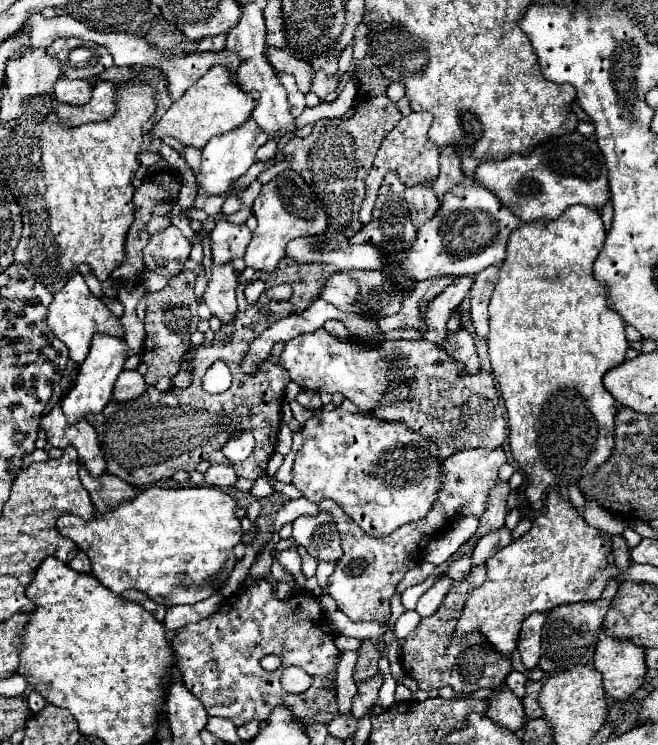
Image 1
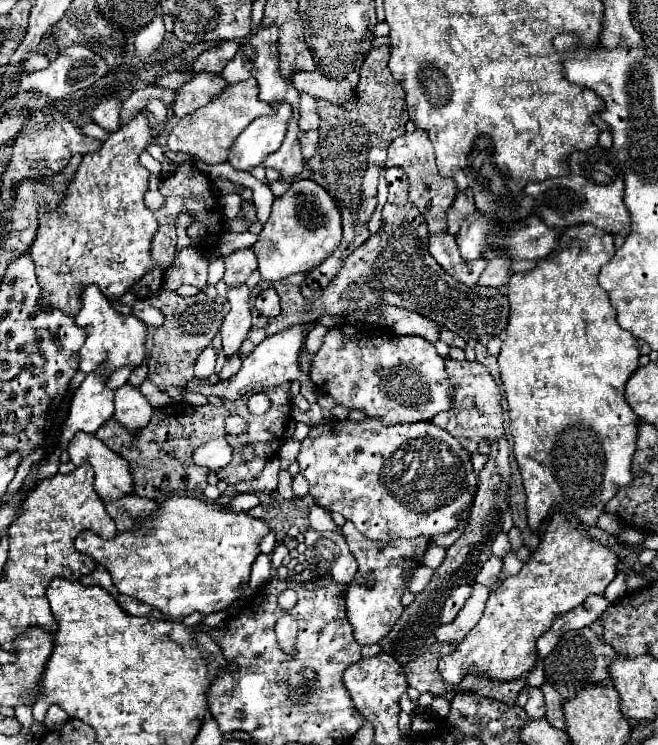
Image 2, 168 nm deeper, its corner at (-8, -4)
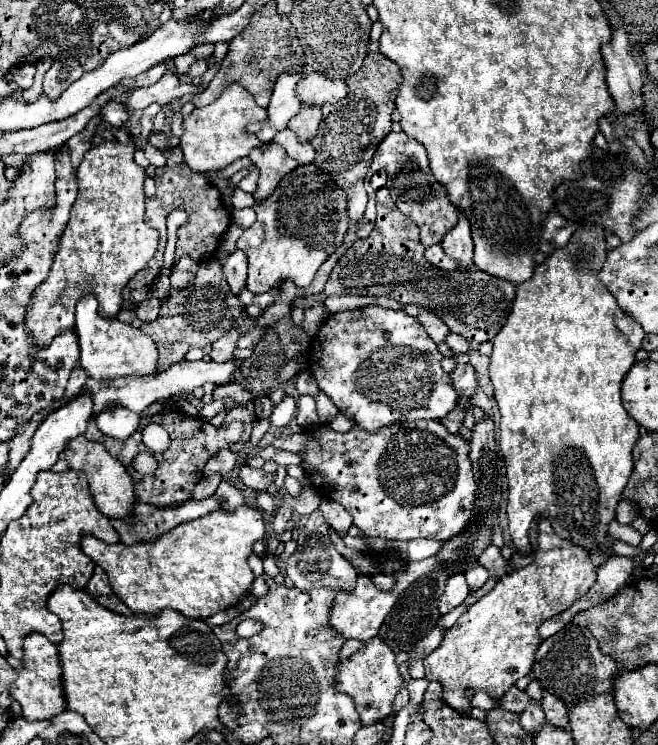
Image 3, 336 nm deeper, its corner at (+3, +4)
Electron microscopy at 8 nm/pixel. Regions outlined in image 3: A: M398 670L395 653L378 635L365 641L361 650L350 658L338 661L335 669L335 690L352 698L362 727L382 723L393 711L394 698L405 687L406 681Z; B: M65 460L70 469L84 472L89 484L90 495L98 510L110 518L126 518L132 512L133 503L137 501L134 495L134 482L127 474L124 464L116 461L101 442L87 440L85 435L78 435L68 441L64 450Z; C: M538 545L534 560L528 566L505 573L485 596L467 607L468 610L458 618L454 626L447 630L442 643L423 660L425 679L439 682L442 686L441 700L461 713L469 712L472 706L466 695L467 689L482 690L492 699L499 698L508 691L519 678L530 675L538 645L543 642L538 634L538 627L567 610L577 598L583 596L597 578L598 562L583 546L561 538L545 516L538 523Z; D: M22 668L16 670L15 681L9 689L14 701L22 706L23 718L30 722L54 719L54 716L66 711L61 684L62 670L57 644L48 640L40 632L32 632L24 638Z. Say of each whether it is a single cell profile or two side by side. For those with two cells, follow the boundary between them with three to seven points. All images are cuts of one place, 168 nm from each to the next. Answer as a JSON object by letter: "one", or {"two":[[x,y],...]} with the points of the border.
{"A":"one","B":"one","C":"one","D":"one"}

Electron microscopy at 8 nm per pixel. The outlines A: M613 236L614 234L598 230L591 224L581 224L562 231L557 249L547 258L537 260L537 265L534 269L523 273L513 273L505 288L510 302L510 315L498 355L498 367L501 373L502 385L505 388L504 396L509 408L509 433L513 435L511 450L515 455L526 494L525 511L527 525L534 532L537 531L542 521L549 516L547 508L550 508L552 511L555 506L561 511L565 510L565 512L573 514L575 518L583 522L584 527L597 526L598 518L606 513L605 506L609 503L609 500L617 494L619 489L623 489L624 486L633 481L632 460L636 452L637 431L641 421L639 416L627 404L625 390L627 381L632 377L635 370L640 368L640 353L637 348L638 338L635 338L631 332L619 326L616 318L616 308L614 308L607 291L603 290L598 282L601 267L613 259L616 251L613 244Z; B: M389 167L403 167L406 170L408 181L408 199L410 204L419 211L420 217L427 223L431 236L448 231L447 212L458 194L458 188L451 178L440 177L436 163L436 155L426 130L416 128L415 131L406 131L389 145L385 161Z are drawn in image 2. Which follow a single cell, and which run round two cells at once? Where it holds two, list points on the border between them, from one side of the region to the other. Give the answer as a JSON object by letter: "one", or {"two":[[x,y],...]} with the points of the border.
{"A":"one","B":"one"}

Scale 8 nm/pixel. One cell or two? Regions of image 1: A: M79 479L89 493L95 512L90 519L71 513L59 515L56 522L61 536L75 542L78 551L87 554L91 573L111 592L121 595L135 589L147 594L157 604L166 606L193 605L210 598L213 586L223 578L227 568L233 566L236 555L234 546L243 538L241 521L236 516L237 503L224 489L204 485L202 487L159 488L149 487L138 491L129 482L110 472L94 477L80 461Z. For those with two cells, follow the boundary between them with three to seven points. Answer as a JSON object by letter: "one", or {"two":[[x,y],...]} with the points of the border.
{"A":{"two":[[137,490],[134,496],[106,510],[95,511]]}}

